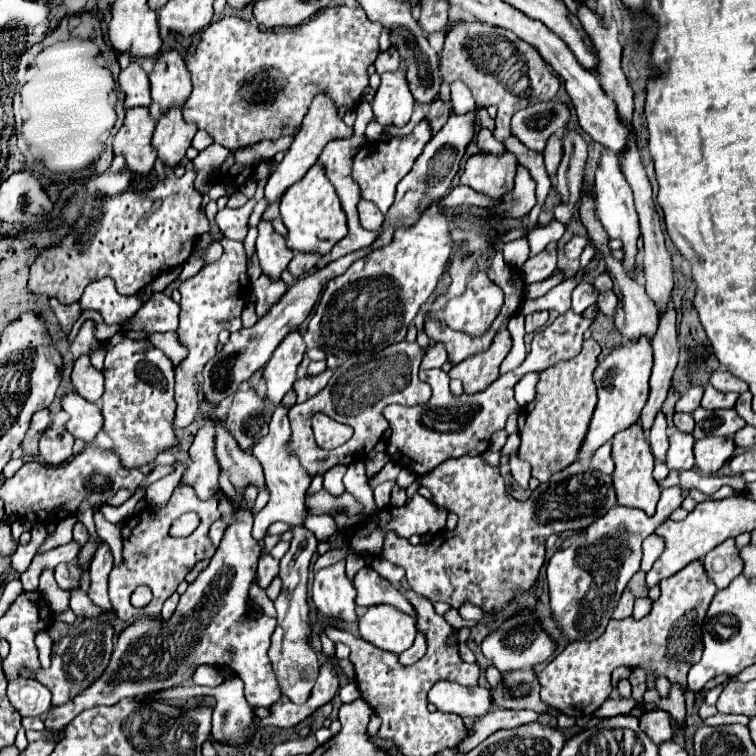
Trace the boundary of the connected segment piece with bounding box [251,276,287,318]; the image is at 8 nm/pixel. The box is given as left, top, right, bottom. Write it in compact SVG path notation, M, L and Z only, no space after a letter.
M259 276L259 278L251 284L251 288L253 288L253 294L257 296L257 304L255 304L257 318L263 318L263 316L267 314L267 310L271 310L271 306L277 304L279 298L283 296L283 292L287 290L287 286L285 286L281 280L273 282L273 280L267 278L267 276Z

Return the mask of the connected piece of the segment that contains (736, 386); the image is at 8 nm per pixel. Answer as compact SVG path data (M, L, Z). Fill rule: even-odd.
M725 368L715 370L715 372L711 374L709 382L711 382L711 386L715 386L719 392L725 392L725 394L727 394L727 392L737 392L737 394L747 392L747 384L745 384L743 380L731 376Z

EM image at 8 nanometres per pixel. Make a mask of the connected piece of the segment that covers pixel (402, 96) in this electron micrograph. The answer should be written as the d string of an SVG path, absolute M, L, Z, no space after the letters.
M403 72L381 76L381 86L373 98L373 114L381 126L405 126L413 114L413 104Z

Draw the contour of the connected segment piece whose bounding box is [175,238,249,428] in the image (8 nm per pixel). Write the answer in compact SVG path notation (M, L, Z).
M221 240L223 256L213 262L205 264L197 276L179 284L181 292L181 314L179 314L179 328L175 330L179 344L187 348L187 356L181 364L175 366L175 400L177 400L177 416L175 426L185 428L195 420L199 410L199 374L203 366L215 356L218 336L221 330L237 331L241 328L241 312L249 298L249 276L245 264L245 250L243 242L235 240Z

